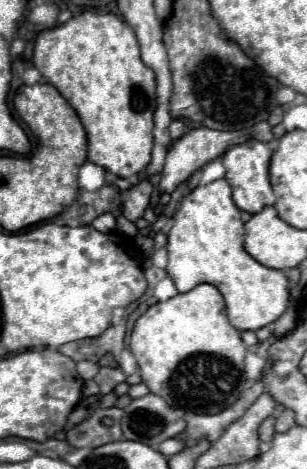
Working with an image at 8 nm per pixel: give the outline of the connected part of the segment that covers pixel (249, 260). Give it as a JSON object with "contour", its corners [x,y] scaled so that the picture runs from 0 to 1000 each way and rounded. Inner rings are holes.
{"contour":[[[730,380],[645,397],[593,422],[567,478],[547,490],[541,529],[541,580],[580,623],[612,623],[664,601],[704,610],[736,640],[743,682],[769,704],[840,704],[906,682],[938,652],[945,623],[925,580],[853,567],[795,533],[795,478],[756,426],[756,401]],[[593,580],[612,588],[586,588]]]}

